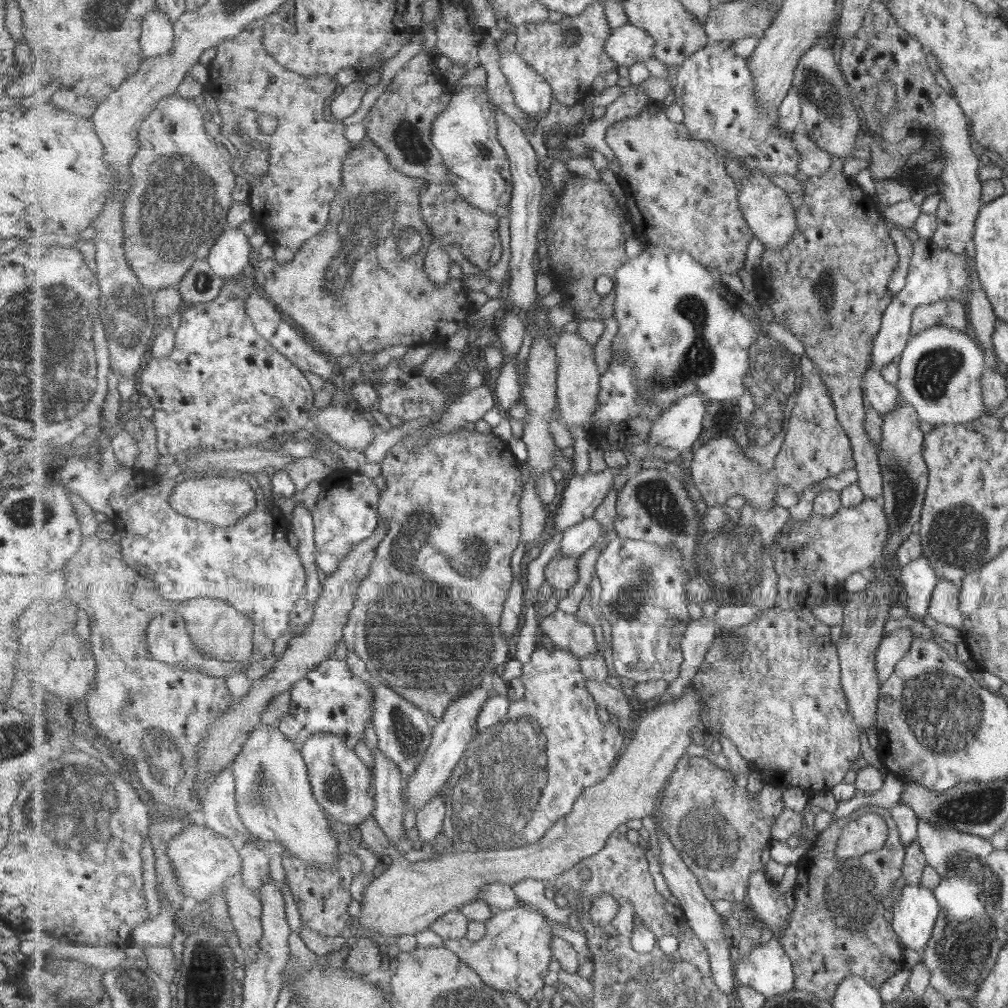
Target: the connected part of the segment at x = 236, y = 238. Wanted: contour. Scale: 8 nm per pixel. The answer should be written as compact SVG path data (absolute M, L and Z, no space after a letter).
M231 229L213 246L213 250L207 258L213 272L225 278L226 281L234 280L241 274L249 263L251 254L251 242L245 236L245 232L239 229Z

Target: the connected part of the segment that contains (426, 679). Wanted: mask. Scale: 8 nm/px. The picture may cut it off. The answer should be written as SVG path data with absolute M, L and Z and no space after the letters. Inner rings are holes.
M459 429L459 431L447 431L443 435L437 435L435 439L429 439L419 449L409 449L403 443L403 439L399 440L381 461L381 470L388 488L380 492L380 520L389 522L389 535L379 543L371 571L361 583L359 598L350 614L348 626L344 630L344 640L349 644L350 650L354 650L355 654L361 654L360 658L369 662L367 668L373 668L373 676L381 676L381 680L385 680L389 688L397 688L395 691L401 692L401 696L409 696L413 704L421 704L421 708L425 708L425 714L432 713L433 718L443 717L455 700L468 696L471 691L476 691L487 683L489 685L494 668L502 668L509 660L507 638L501 632L501 621L505 602L513 586L511 558L523 535L521 497L524 494L524 483L521 462L513 456L509 443L495 434Z

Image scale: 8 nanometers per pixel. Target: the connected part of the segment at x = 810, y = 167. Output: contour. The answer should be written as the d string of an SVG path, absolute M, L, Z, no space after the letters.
M801 125L794 131L793 144L801 152L801 173L808 177L821 176L833 165L832 154L821 148Z

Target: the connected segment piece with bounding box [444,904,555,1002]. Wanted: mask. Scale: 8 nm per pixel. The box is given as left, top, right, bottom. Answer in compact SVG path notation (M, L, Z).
M529 904L512 909L496 911L487 922L487 934L478 941L447 939L444 946L456 952L468 966L471 966L485 984L498 991L519 993L523 1000L531 1000L550 979L549 964L554 960L552 940L555 933L550 919Z

